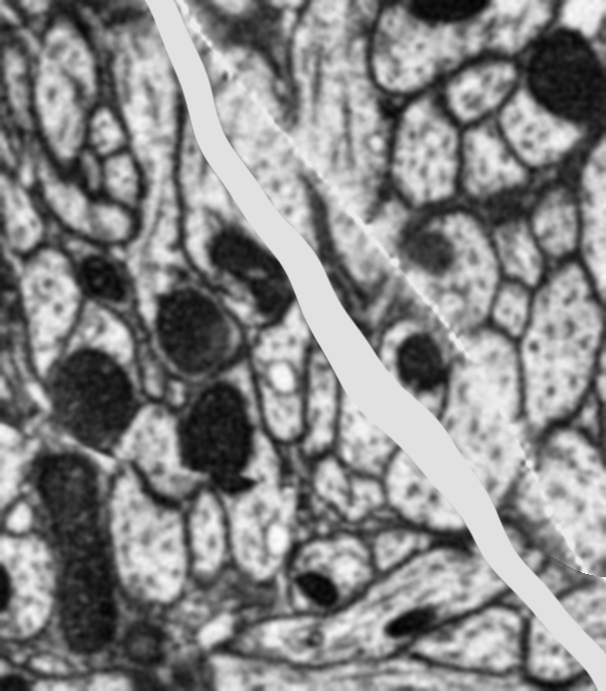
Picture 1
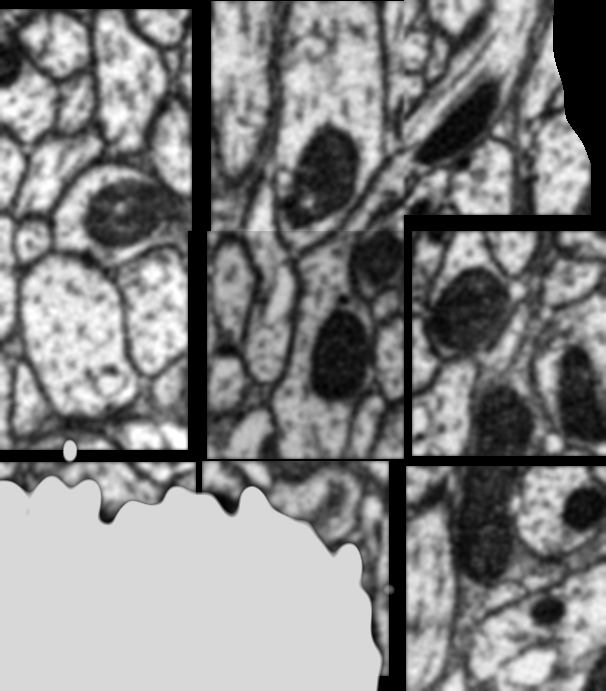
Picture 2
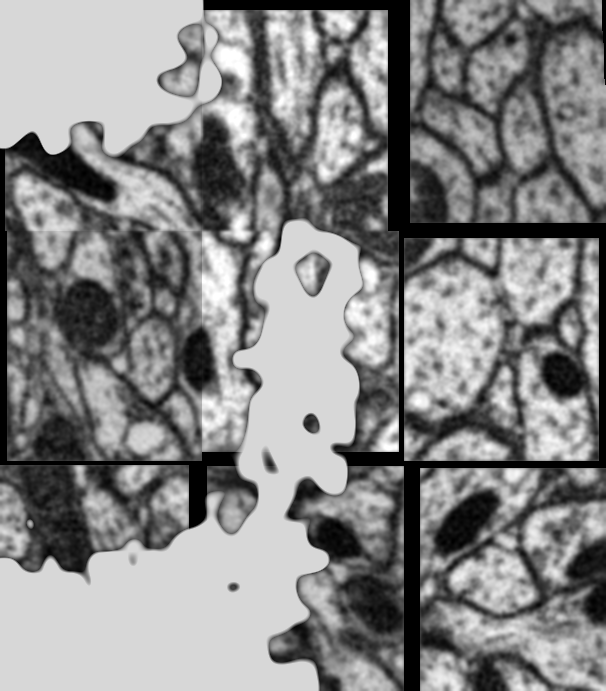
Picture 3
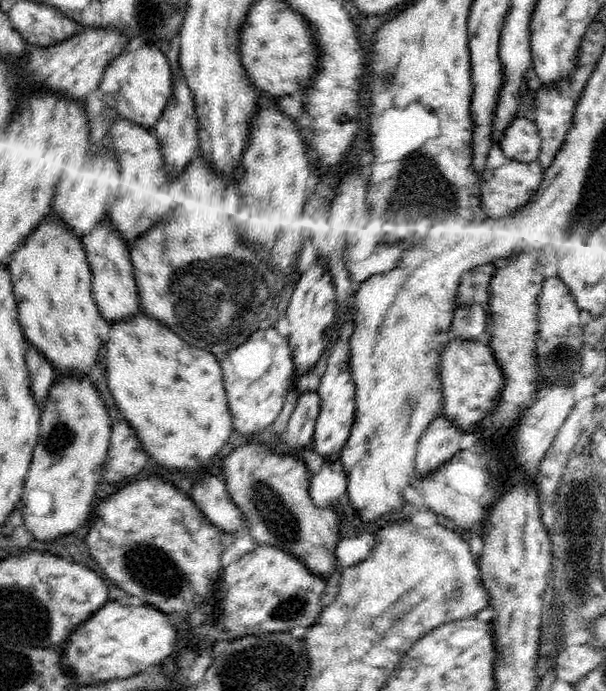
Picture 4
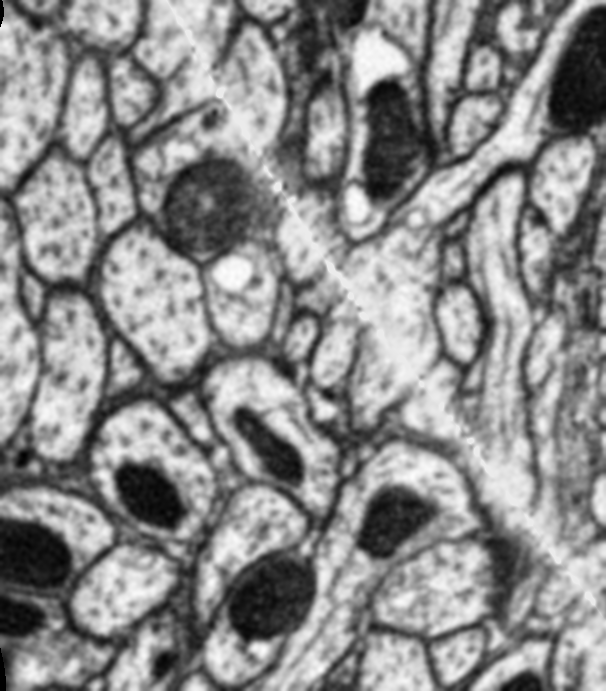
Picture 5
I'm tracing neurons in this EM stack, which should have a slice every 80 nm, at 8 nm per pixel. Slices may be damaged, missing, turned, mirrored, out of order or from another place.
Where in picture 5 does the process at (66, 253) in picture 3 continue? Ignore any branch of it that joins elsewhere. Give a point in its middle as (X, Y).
(564, 168)

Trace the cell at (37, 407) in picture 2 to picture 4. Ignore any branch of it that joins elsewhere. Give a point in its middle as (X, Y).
(124, 460)

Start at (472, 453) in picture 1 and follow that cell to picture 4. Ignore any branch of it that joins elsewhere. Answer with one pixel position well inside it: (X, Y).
(167, 386)

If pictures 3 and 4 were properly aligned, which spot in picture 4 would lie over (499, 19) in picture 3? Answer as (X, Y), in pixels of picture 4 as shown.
(122, 104)

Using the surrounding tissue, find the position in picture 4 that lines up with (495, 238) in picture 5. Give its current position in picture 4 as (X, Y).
(515, 295)

